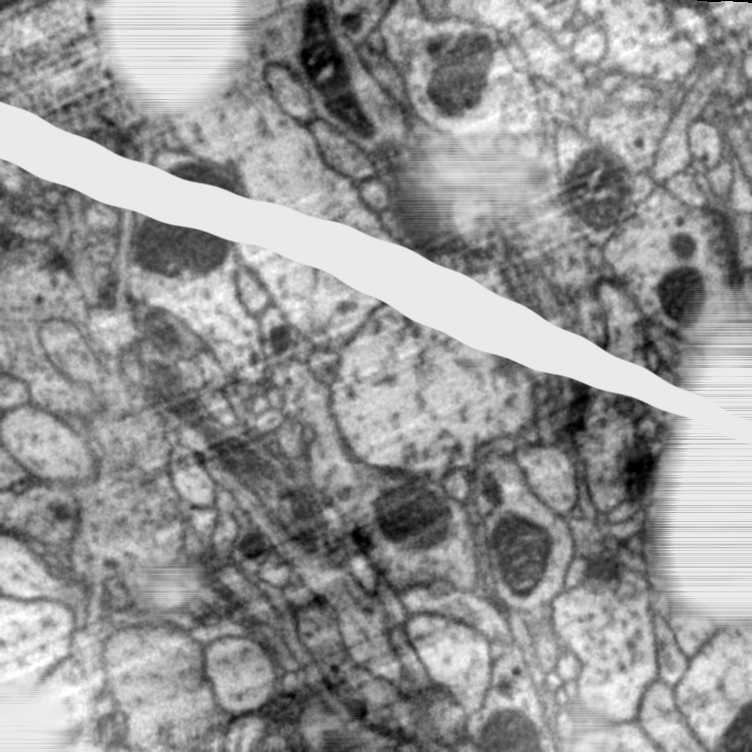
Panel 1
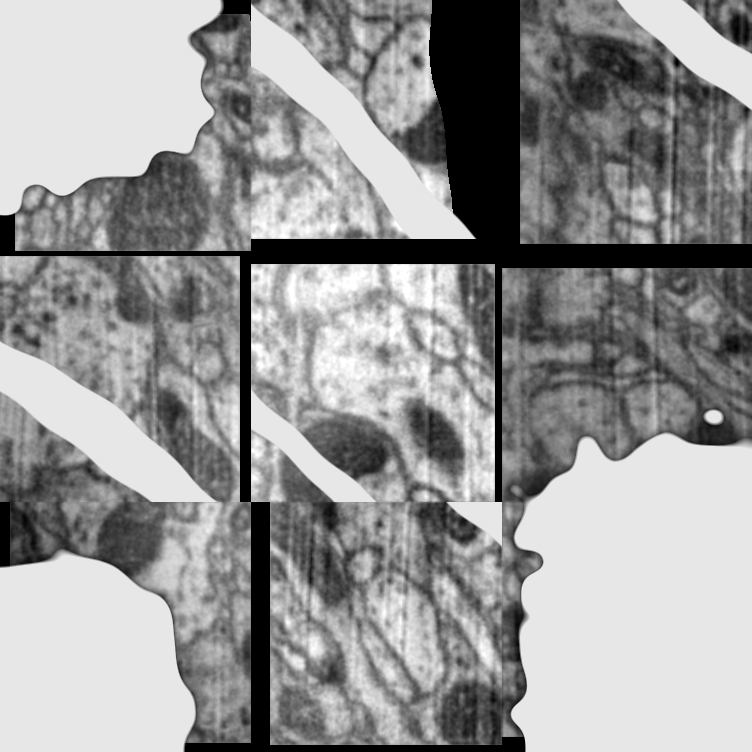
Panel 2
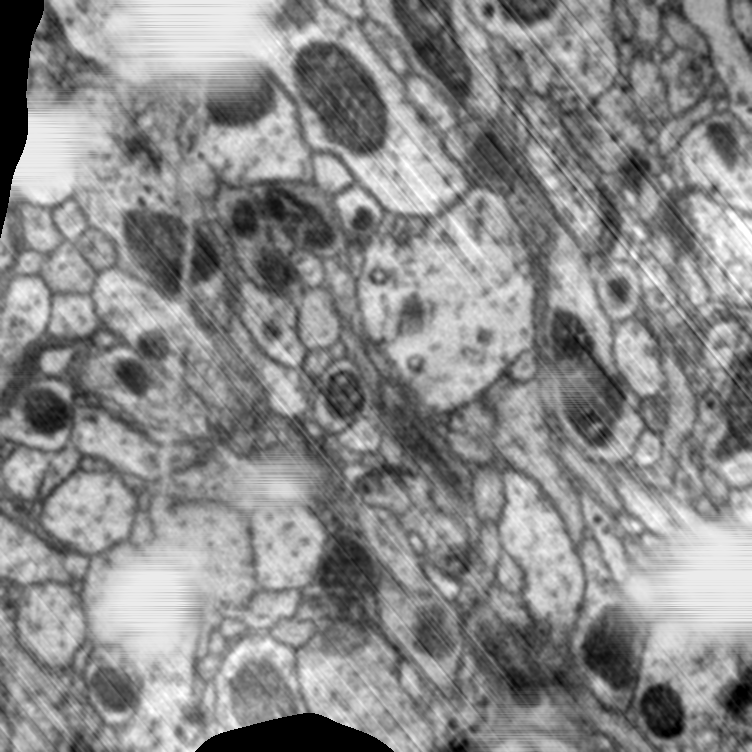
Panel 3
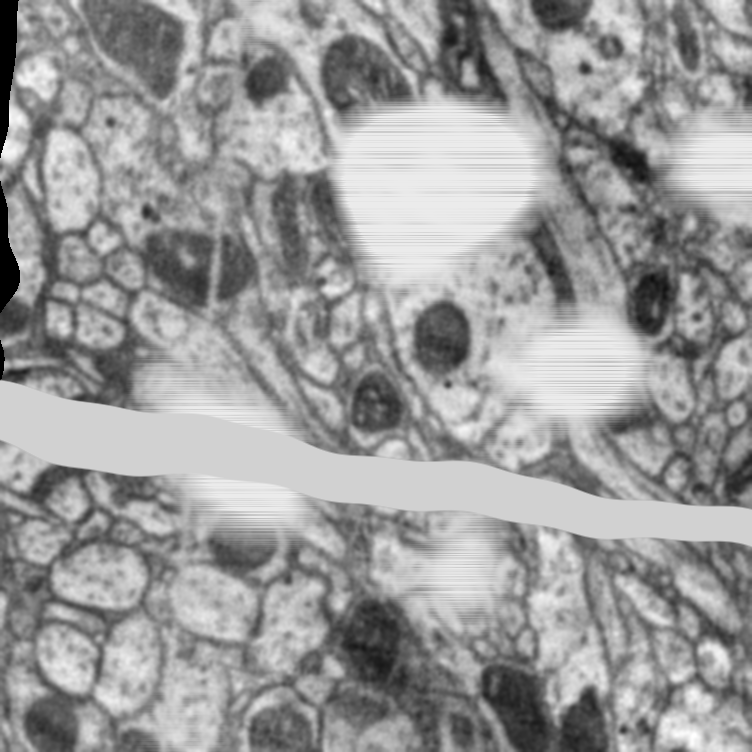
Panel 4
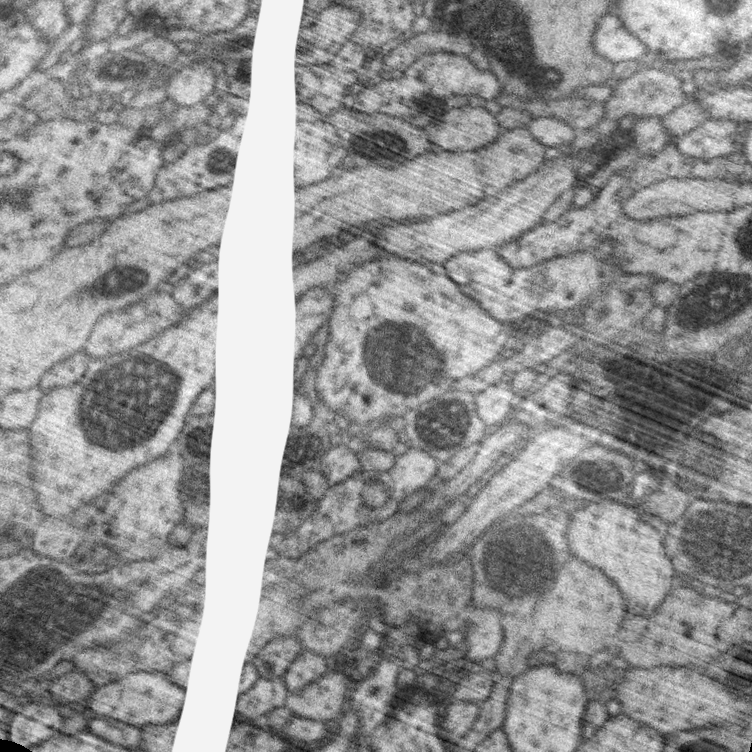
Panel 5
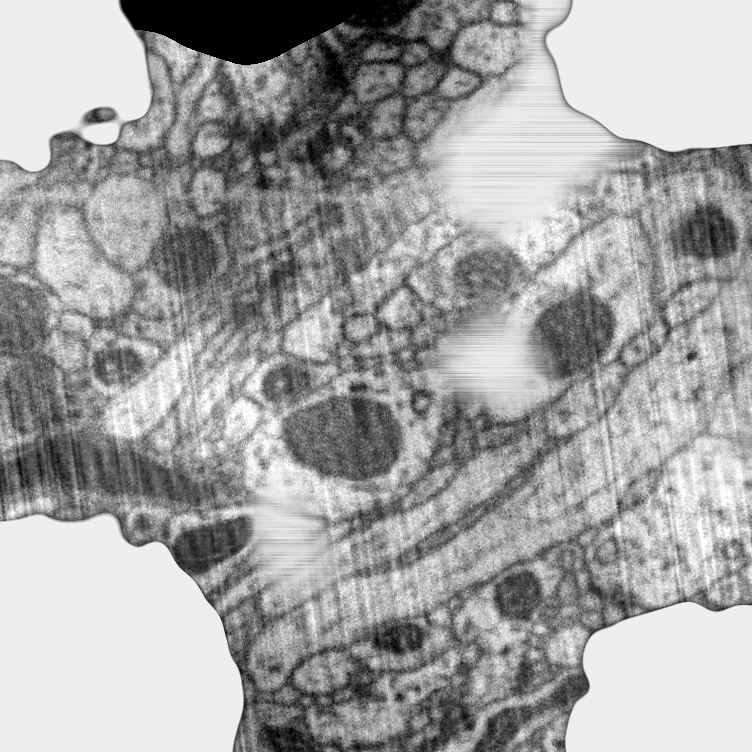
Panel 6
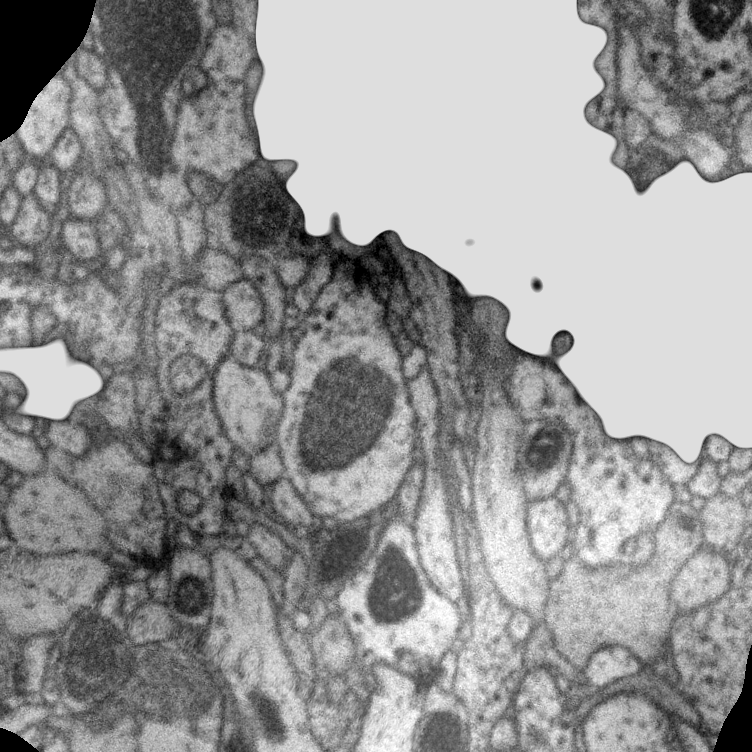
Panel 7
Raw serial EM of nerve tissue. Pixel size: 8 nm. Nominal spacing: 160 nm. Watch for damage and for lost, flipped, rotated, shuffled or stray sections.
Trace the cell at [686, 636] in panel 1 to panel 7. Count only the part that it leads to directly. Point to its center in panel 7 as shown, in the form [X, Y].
[608, 667]

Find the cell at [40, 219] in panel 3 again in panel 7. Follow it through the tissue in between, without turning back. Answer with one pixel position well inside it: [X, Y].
[47, 189]

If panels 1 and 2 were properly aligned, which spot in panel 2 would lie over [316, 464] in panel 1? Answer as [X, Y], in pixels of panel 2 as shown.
[751, 166]

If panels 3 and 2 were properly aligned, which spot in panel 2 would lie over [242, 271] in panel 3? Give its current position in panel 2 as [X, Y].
[598, 134]

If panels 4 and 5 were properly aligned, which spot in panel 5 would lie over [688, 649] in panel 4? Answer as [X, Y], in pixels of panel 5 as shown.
[688, 134]

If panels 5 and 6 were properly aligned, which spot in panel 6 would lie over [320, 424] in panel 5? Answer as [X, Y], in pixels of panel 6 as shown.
[437, 350]

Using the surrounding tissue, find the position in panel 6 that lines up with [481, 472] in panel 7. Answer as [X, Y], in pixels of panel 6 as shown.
[340, 593]

